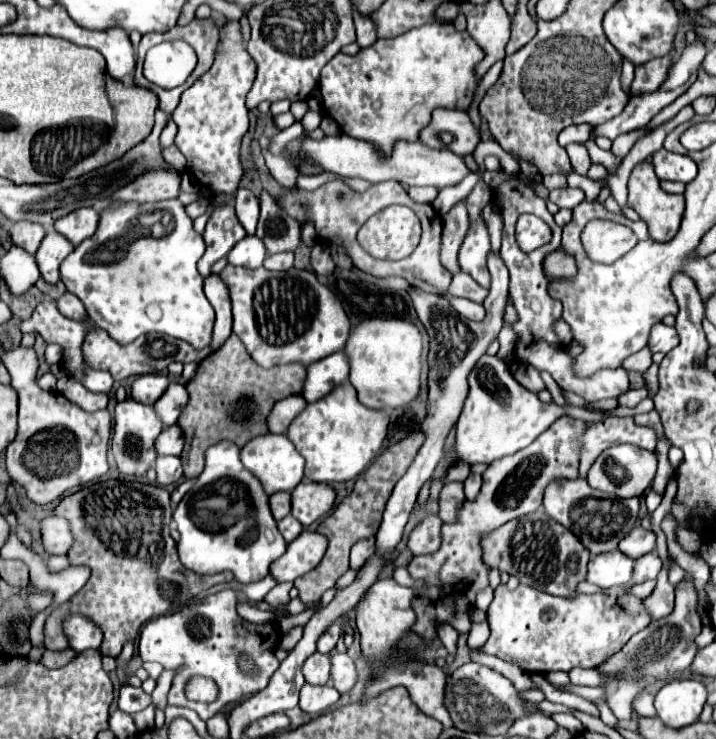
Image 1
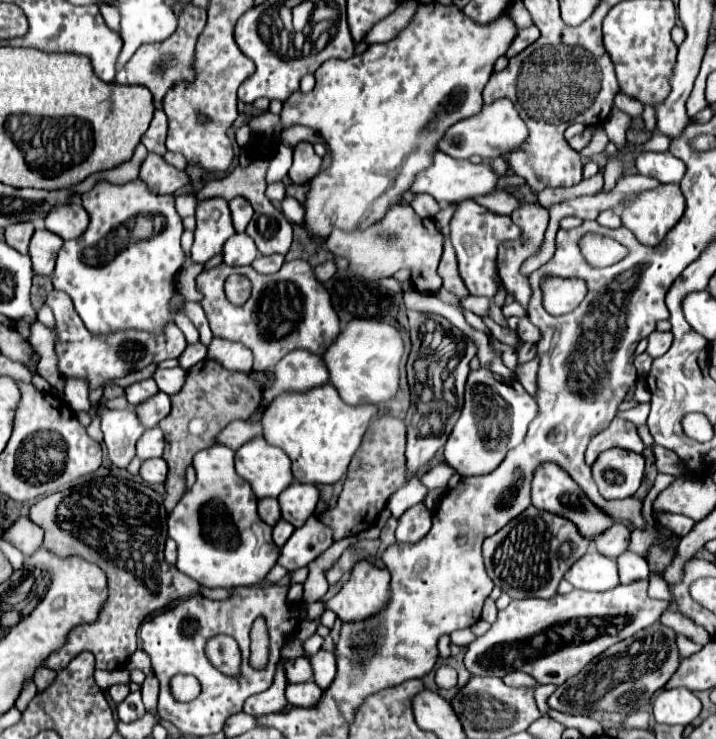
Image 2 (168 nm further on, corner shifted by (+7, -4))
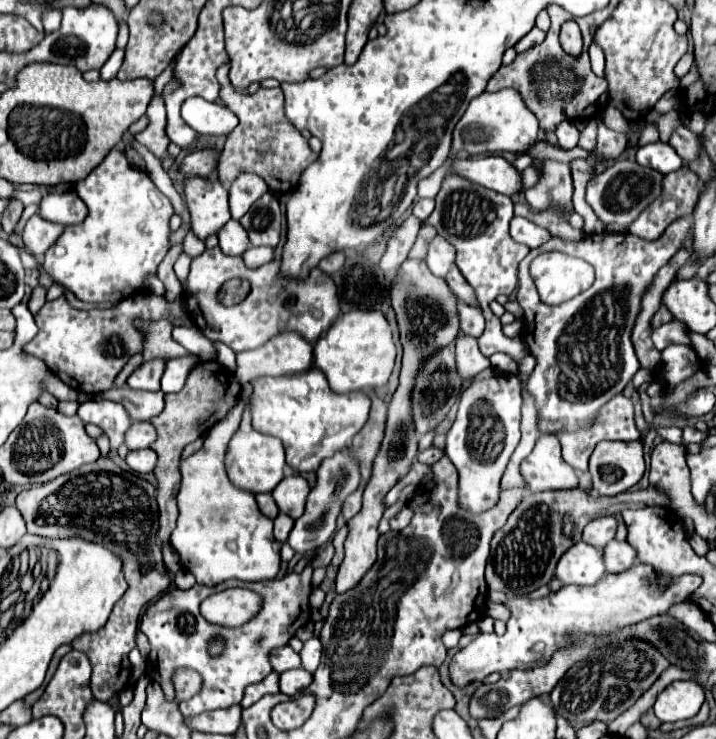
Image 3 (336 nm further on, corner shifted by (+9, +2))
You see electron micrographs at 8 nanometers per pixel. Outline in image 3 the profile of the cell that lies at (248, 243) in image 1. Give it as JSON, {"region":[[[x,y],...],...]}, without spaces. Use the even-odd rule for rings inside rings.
{"region":[[[231,219],[229,223],[225,223],[219,233],[219,247],[225,255],[243,255],[247,251],[247,247],[251,245],[247,239],[247,231],[243,231],[241,223]]]}

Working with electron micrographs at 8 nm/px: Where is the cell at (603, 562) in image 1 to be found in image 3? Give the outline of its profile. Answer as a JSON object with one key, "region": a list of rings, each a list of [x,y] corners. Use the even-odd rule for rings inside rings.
{"region":[[[583,541],[569,547],[557,563],[555,577],[565,585],[593,585],[605,575],[603,551],[595,549]]]}

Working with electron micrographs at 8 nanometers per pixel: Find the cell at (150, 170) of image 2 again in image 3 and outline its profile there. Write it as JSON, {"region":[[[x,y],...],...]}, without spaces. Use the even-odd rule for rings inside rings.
{"region":[[[203,149],[203,151],[193,151],[183,159],[183,165],[179,167],[183,175],[199,175],[199,177],[209,177],[211,171],[217,167],[219,153],[213,149]]]}

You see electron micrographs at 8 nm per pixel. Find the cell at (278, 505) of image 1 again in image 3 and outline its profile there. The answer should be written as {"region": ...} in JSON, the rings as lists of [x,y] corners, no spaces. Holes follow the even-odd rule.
{"region":[[[259,493],[259,495],[257,495],[257,505],[259,505],[261,513],[267,515],[269,519],[275,519],[277,513],[279,513],[277,503],[275,503],[275,499],[271,497],[271,493]]]}

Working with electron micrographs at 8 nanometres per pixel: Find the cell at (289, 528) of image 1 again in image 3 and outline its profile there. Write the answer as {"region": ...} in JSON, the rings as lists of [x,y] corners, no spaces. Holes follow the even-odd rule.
{"region":[[[279,513],[277,519],[275,519],[275,539],[281,541],[281,543],[285,543],[287,537],[289,537],[289,533],[291,533],[291,529],[293,529],[293,523],[295,521],[289,515]]]}

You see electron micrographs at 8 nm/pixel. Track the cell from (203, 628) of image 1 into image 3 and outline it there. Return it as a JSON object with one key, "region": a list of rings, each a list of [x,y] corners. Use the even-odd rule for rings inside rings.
{"region":[[[305,567],[301,573],[287,573],[285,577],[273,581],[259,581],[259,583],[225,581],[217,587],[193,585],[191,589],[185,591],[173,589],[165,593],[159,601],[147,607],[139,625],[139,629],[147,635],[151,645],[151,653],[147,657],[147,677],[161,685],[167,701],[173,701],[175,699],[171,683],[173,671],[179,667],[191,667],[201,673],[203,677],[201,693],[189,701],[179,703],[179,711],[183,715],[199,715],[203,711],[223,709],[241,703],[243,689],[251,683],[263,681],[265,675],[273,671],[269,663],[269,651],[287,645],[287,641],[295,635],[295,631],[309,621],[309,593],[313,589],[311,573],[313,569]],[[227,587],[249,587],[261,593],[263,597],[263,609],[259,611],[259,615],[235,629],[207,623],[199,613],[199,605],[205,597],[223,591]],[[215,637],[221,637],[225,641],[225,653],[219,655],[209,653],[209,645]]]}

